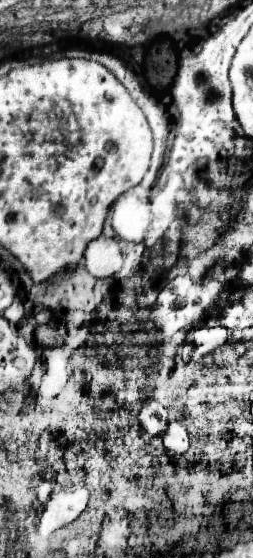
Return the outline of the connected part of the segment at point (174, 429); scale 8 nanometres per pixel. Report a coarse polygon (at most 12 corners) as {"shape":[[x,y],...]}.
{"shape":[[169,420],[163,444],[171,456],[189,448],[189,436],[183,424]]}

